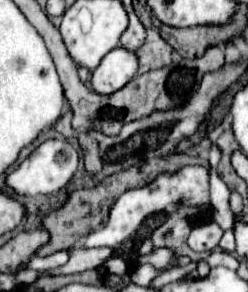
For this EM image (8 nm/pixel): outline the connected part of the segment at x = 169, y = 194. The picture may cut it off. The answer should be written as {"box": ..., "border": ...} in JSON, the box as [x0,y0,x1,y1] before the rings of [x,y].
{"box":[81,165,209,249],"border":[[[191,165],[191,167],[183,167],[181,171],[169,175],[159,175],[151,185],[141,187],[141,189],[129,189],[125,191],[113,205],[109,219],[105,221],[105,225],[101,225],[99,229],[91,231],[83,241],[81,247],[91,249],[91,247],[119,247],[129,235],[135,233],[135,229],[141,225],[143,219],[147,219],[153,213],[159,211],[167,211],[167,207],[173,207],[179,199],[183,199],[187,205],[205,205],[209,199],[209,171],[201,165]]]}

